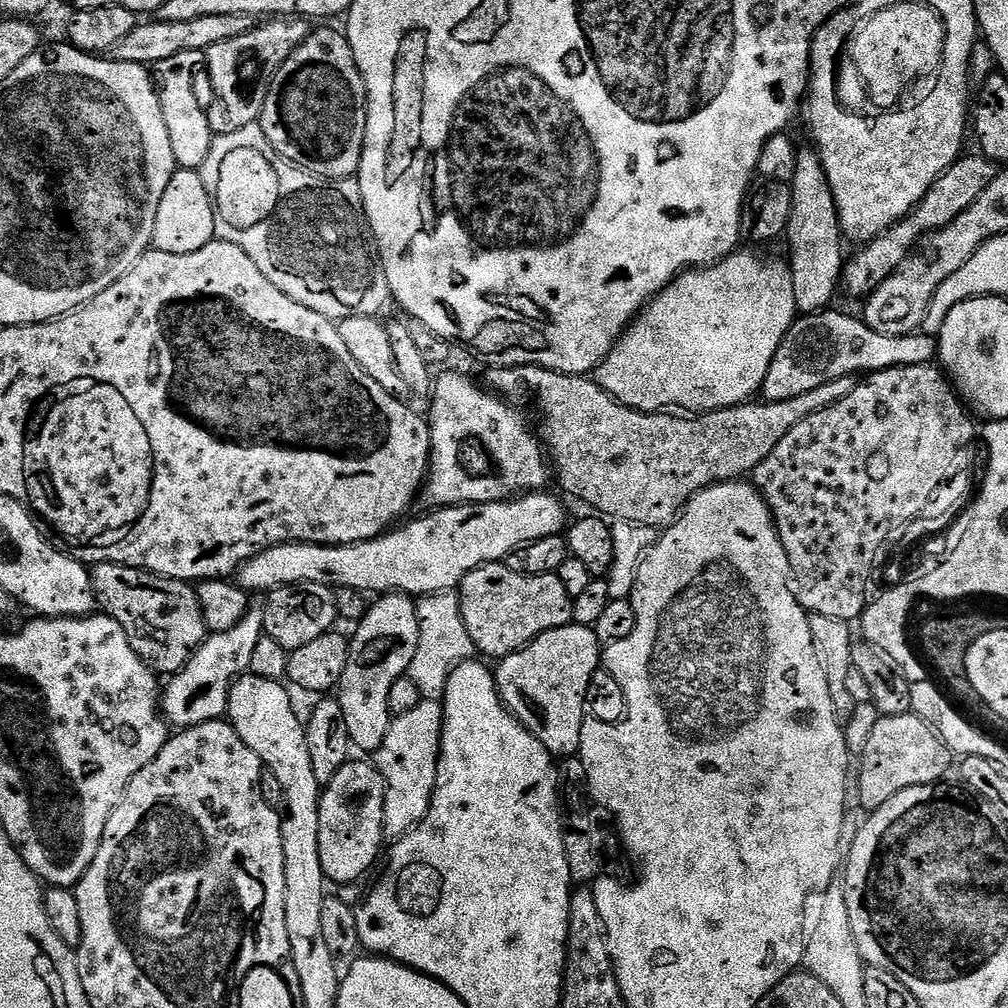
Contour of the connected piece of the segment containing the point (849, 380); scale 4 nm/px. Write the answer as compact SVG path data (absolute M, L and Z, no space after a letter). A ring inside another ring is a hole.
M527 364L526 366L506 366L505 368L489 367L487 387L491 389L495 395L503 398L509 405L521 406L520 404L533 404L536 412L540 415L539 435L542 437L542 443L546 449L546 455L550 461L551 467L554 469L554 476L560 479L560 484L572 496L577 496L584 504L589 504L589 509L595 510L599 515L607 518L609 521L624 521L628 524L644 525L657 530L663 530L676 521L683 508L688 505L688 500L694 494L698 494L702 489L709 488L711 484L724 484L728 480L739 480L747 477L762 462L762 458L766 458L770 454L770 450L774 450L774 446L778 446L778 442L782 442L782 438L786 438L786 434L790 434L790 430L794 430L794 426L798 426L798 422L806 422L806 418L810 418L810 414L818 414L818 410L826 410L826 406L834 406L834 402L842 402L842 398L846 398L846 394L850 394L850 390L854 390L858 380L856 376L847 376L846 378L834 378L834 382L826 382L823 386L818 386L815 390L810 390L806 394L798 394L798 398L786 398L786 402L770 402L764 400L757 402L749 402L746 404L736 404L732 408L723 408L717 412L701 412L699 414L673 414L668 410L658 412L639 412L633 408L628 408L624 404L619 404L613 396L606 394L606 390L602 390L595 379L588 376L571 376L570 374L562 374L555 372L549 368L543 368L537 364Z

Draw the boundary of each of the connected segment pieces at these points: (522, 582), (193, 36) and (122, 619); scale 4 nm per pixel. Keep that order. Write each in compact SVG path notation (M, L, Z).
M502 562L483 564L480 568L470 570L466 578L458 586L460 605L462 606L462 622L466 622L466 630L474 642L476 652L485 652L488 656L503 658L525 648L530 641L546 634L555 628L572 623L572 597L566 594L566 586L555 576L529 576L514 574Z
M210 14L207 18L193 18L190 22L166 22L159 18L145 20L148 21L145 24L144 21L137 23L136 28L130 30L130 34L126 34L126 38L122 38L122 42L118 42L118 46L114 49L115 59L121 60L124 64L155 66L166 58L174 58L174 54L182 54L183 52L207 53L210 46L218 46L218 42L230 42L230 38L238 38L254 26L253 17L246 14Z
M97 564L91 569L90 575L92 592L96 595L99 611L105 616L114 618L114 622L118 622L118 626L126 630L130 646L152 667L153 672L157 674L180 672L209 635L195 587L189 581L171 580L153 572L145 572L142 568L131 568L121 564Z

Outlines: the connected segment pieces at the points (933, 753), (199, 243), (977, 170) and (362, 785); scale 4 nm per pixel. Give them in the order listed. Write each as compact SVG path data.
M914 714L907 716L880 716L877 724L868 732L868 741L864 744L864 757L860 760L860 777L854 780L854 796L860 799L860 804L865 808L865 813L876 812L894 794L906 790L910 786L922 786L923 784L934 784L945 779L944 775L948 772L948 756L950 749L936 731L929 726L922 718Z
M190 168L179 169L170 178L170 186L166 186L162 202L158 202L151 247L166 254L194 254L194 250L202 250L202 246L214 239L215 217L216 209L212 206L212 196L206 190L203 175Z
M982 154L968 155L961 155L960 159L952 163L936 179L934 186L930 186L922 202L918 202L918 206L914 206L910 214L906 214L882 235L869 240L859 249L860 253L853 260L851 257L845 263L842 277L842 288L845 293L848 291L850 295L860 296L859 298L871 296L874 289L882 286L882 282L886 282L886 278L890 278L890 274L894 274L898 266L902 266L904 259L910 255L923 236L929 236L931 232L942 230L950 222L954 222L954 218L958 218L958 214L962 214L962 210L966 210L970 202L977 200L982 190L990 186L990 182L996 177L997 165Z
M349 762L334 774L334 778L323 789L324 797L320 800L320 813L315 817L318 822L318 854L322 858L322 870L333 885L357 883L372 868L376 859L382 856L386 844L384 835L384 779L376 769L375 763L355 764Z

